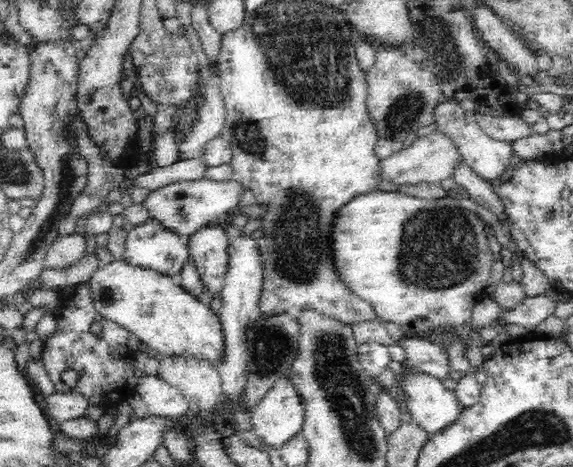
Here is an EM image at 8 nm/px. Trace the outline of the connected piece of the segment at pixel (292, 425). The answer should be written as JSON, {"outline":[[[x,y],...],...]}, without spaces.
{"outline":[[[290,376],[280,377],[272,385],[272,388],[262,397],[262,400],[252,408],[252,423],[254,423],[254,434],[262,438],[264,444],[272,448],[280,448],[293,436],[302,431],[304,416],[306,416],[306,405],[298,387]]]}

